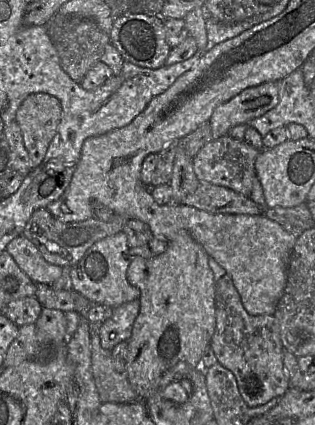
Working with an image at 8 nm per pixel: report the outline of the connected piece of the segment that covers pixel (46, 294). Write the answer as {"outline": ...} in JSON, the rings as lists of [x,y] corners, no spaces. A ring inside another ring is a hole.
{"outline":[[[47,284],[36,285],[35,297],[44,308],[63,312],[76,311],[87,319],[87,312],[93,303],[82,294],[74,290],[54,290]]]}

